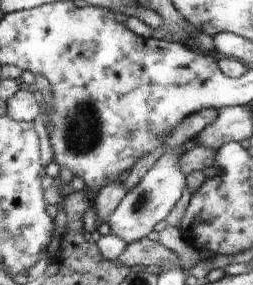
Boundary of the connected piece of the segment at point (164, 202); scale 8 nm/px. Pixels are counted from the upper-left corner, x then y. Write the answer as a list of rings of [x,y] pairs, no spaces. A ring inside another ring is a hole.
[[[186,147],[175,150],[166,150],[156,163],[149,167],[140,181],[127,191],[117,208],[109,215],[106,222],[110,226],[110,232],[123,239],[127,244],[146,237],[155,228],[157,222],[161,222],[173,210],[175,204],[186,187],[186,176],[179,170],[178,158]]]

